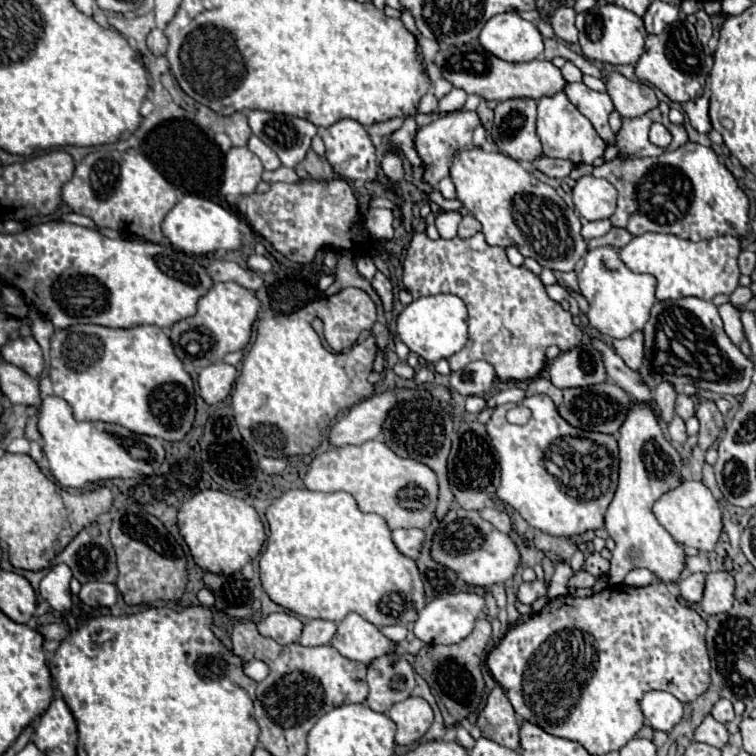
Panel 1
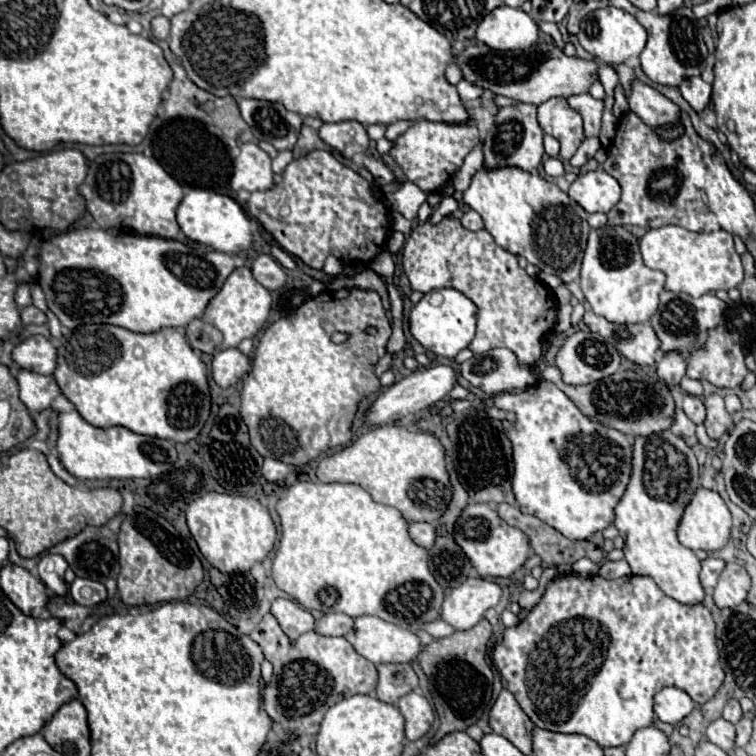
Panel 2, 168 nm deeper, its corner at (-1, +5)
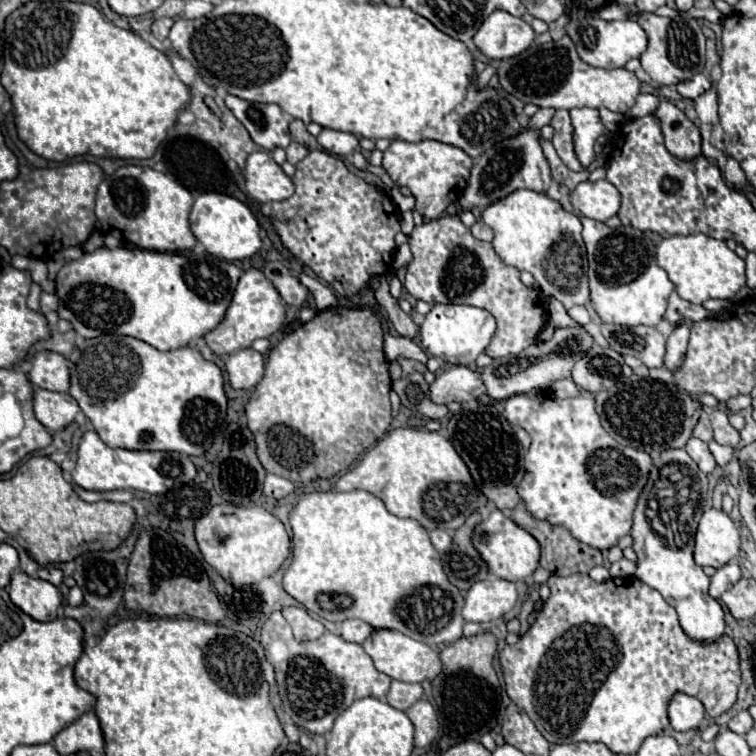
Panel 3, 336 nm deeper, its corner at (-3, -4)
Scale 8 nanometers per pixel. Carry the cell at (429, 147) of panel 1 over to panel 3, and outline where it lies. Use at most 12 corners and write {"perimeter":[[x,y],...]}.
{"perimeter":[[395,139],[381,165],[425,219],[461,197],[459,147]]}

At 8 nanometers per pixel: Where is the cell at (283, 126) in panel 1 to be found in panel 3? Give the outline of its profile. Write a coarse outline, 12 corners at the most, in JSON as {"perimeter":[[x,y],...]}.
{"perimeter":[[235,95],[225,101],[263,149],[291,143],[289,123],[277,105]]}

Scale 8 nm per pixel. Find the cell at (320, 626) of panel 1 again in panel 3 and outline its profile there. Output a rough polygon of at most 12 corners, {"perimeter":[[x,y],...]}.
{"perimeter":[[359,619],[341,623],[341,637],[363,643],[373,627]]}

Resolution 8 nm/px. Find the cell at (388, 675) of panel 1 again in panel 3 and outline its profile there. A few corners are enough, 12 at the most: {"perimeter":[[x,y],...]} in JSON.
{"perimeter":[[391,681],[387,703],[409,709],[423,697],[419,683]]}

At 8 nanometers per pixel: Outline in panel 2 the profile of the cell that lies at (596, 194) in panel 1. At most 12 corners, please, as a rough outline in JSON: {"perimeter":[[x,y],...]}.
{"perimeter":[[601,168],[579,174],[569,196],[587,212],[619,202],[617,180]]}

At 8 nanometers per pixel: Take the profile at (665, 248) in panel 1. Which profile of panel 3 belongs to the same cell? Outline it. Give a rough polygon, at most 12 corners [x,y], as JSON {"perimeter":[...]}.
{"perimeter":[[703,233],[657,245],[677,293],[701,305],[745,287],[745,261]]}

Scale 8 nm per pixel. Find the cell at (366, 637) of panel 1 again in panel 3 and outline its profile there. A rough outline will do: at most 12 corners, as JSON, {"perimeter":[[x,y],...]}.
{"perimeter":[[391,629],[363,649],[375,667],[405,683],[433,681],[437,651]]}

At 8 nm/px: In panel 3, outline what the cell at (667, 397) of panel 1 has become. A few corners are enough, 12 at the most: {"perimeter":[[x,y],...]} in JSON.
{"perimeter":[[679,323],[667,337],[667,369],[683,363],[691,323]]}

